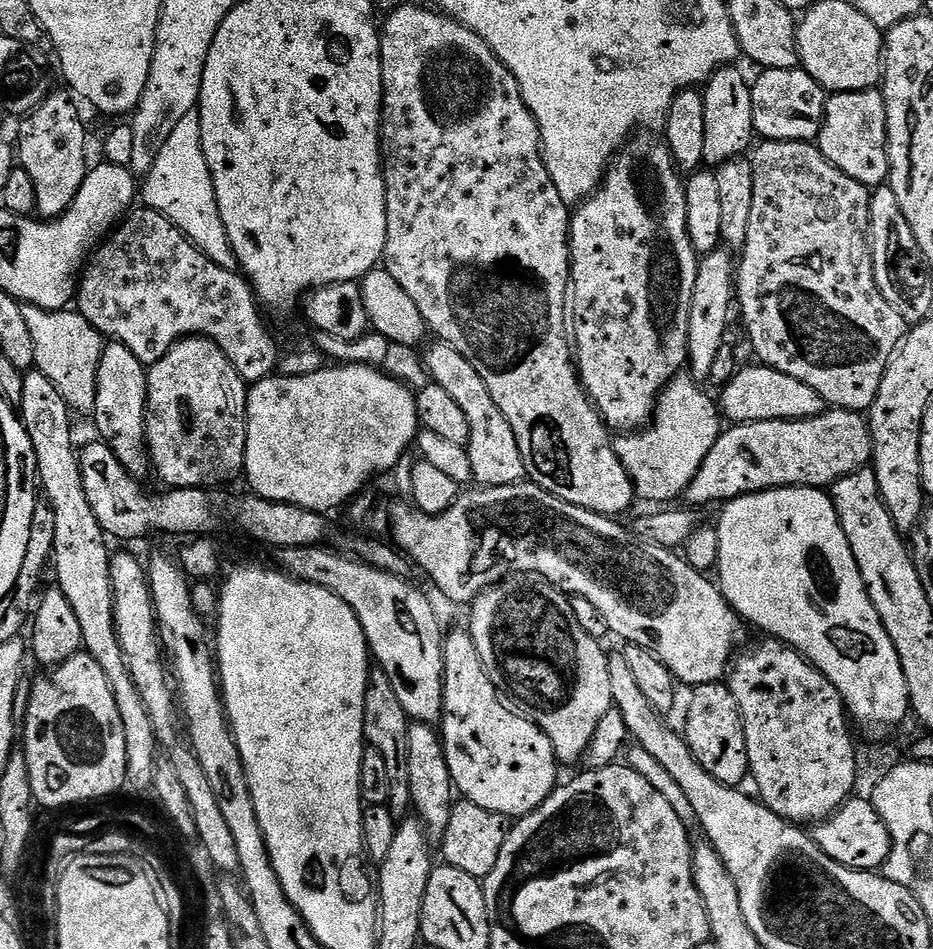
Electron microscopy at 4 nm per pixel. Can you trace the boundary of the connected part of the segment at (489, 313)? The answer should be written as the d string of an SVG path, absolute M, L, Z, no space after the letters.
M405 2L400 8L389 11L386 18L388 18L388 21L382 24L382 27L379 29L380 69L382 70L382 82L384 83L384 103L380 110L380 155L383 160L382 171L384 173L384 189L386 190L386 246L384 247L382 267L390 274L390 278L394 278L394 282L398 282L398 286L402 290L406 290L406 294L410 294L410 298L414 298L414 306L418 306L420 316L423 318L425 325L431 331L432 328L436 331L435 339L448 344L454 350L458 350L458 354L462 354L462 358L466 358L466 362L470 362L470 366L474 366L474 370L478 370L478 378L482 378L482 382L486 382L486 386L490 390L490 398L494 398L494 406L498 406L498 410L502 410L510 430L514 430L514 438L518 442L518 450L524 463L525 477L531 483L537 484L542 490L557 496L562 502L570 502L574 506L597 512L603 516L619 517L619 512L624 512L631 506L632 500L634 501L634 494L631 483L626 479L623 469L619 465L613 441L611 439L608 441L608 436L610 437L609 429L602 423L596 409L588 403L587 397L584 395L584 389L580 387L580 379L574 363L574 353L570 347L570 336L566 331L566 313L564 311L564 302L570 291L570 277L568 274L570 208L558 194L558 190L554 186L554 182L544 165L544 158L540 150L540 132L537 130L535 118L532 117L532 111L524 105L524 100L520 97L520 88L516 85L516 79L508 73L508 67L494 55L490 50L490 46L486 46L486 42L482 37L474 34L466 25L459 24L451 16L445 16L438 10L431 10L426 6L419 8L418 5L411 4L411 2Z

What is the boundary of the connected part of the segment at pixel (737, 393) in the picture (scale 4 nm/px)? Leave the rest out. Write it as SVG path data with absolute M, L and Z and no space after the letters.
M755 367L736 370L728 384L719 389L718 408L725 421L732 420L728 422L737 425L767 420L805 420L825 411L823 398L804 382L773 368Z

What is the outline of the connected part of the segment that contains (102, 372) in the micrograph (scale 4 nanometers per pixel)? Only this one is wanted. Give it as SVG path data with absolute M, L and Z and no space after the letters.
M105 343L104 353L98 362L96 390L92 404L92 416L96 419L99 439L122 462L122 466L135 478L143 478L150 472L148 445L144 439L146 402L148 401L148 373L146 365L138 362L124 344Z

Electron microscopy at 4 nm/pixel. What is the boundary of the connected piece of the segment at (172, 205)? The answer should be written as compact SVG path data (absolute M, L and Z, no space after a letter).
M199 111L186 114L186 118L174 126L174 134L166 138L166 146L158 150L154 166L142 180L142 200L169 220L210 262L222 268L239 269L240 263L230 246L226 226L222 226L222 214L218 214L218 198L202 150Z

